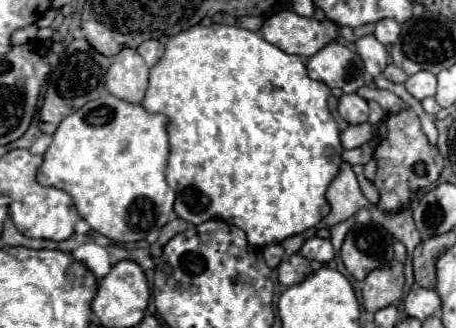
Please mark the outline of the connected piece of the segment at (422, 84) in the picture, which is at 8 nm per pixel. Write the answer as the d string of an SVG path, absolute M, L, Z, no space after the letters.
M419 71L415 75L411 75L405 81L405 89L419 101L423 101L425 97L433 97L435 89L437 89L437 79L435 75L431 75L429 71Z

